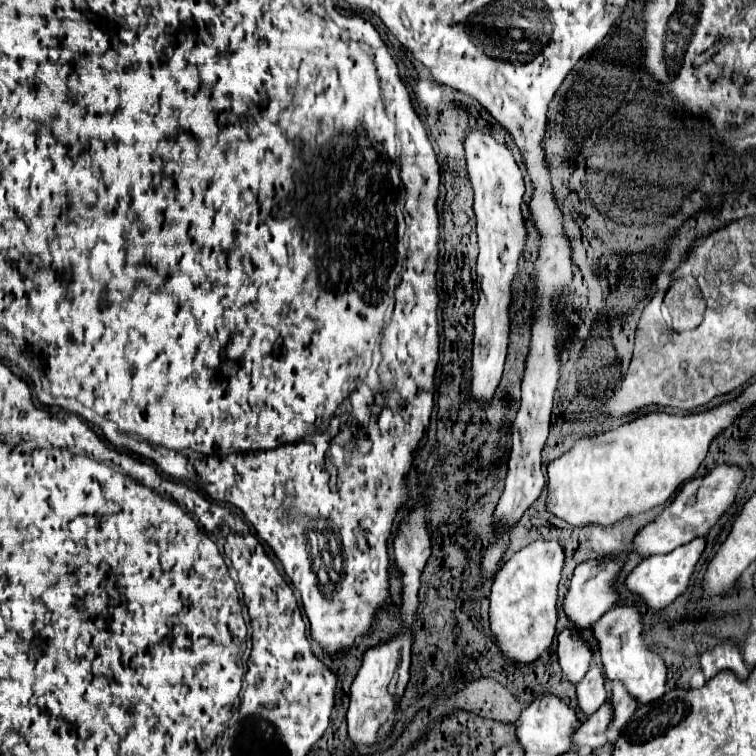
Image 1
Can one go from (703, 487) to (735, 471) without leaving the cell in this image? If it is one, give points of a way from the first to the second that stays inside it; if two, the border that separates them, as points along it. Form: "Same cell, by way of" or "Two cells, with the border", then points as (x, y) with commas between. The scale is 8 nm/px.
Same cell, by way of (718, 476)

